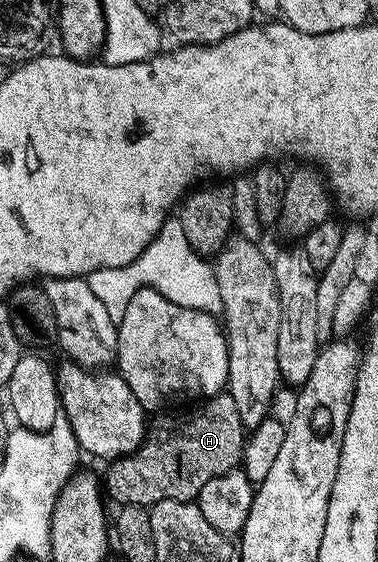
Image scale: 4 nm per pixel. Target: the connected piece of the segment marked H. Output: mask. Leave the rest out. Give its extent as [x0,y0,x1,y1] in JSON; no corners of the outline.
[105,391,245,507]

